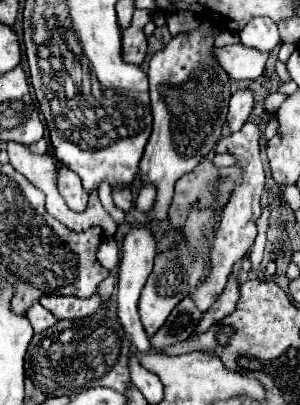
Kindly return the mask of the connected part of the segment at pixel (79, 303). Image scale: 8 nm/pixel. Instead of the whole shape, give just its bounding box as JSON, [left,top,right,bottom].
[40,277,116,319]

